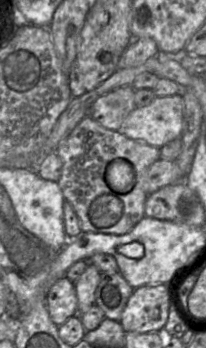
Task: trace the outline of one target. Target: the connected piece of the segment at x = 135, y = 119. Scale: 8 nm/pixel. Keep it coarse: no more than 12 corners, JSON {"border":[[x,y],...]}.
{"border":[[181,94],[136,107],[119,130],[161,148],[181,138]]}

